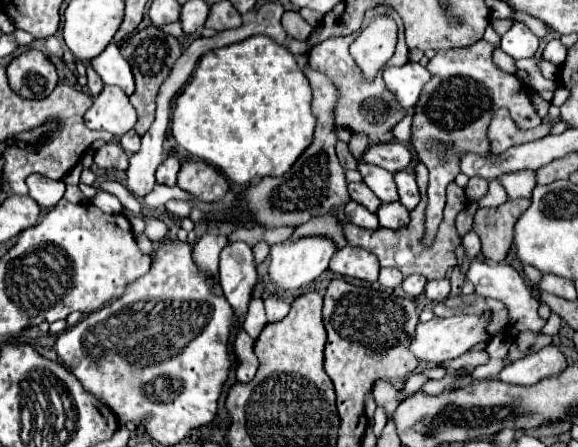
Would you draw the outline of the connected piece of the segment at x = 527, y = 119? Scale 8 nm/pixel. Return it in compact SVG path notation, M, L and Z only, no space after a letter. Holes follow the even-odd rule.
M476 42L474 46L456 52L456 58L442 58L442 50L440 50L434 54L434 58L430 58L426 66L432 78L424 86L420 100L414 106L412 136L408 140L408 146L416 152L418 160L426 164L430 174L426 222L424 222L424 236L422 236L422 246L426 248L432 246L438 224L442 222L446 186L460 172L462 154L470 154L470 152L490 154L490 140L486 140L486 130L490 126L490 118L494 116L494 112L500 108L506 108L510 112L510 118L514 118L520 130L530 130L542 124L540 116L532 108L528 90L518 82L514 74L506 74L492 64L492 52L494 52L494 46L490 46L488 42ZM428 140L444 140L444 142L456 144L456 152L452 154L452 158L442 162L436 154L426 152Z

